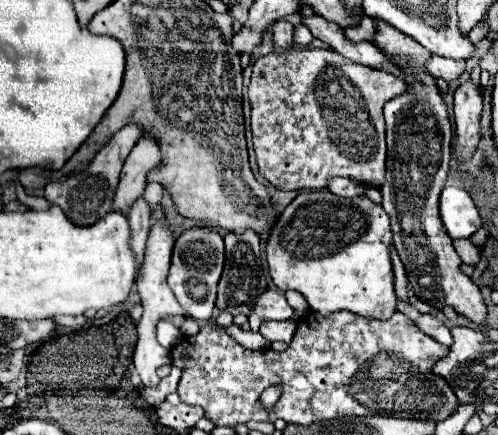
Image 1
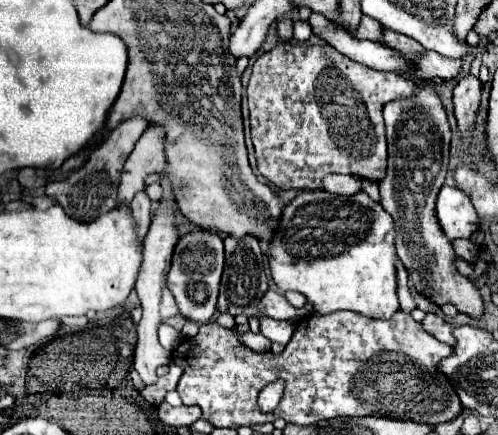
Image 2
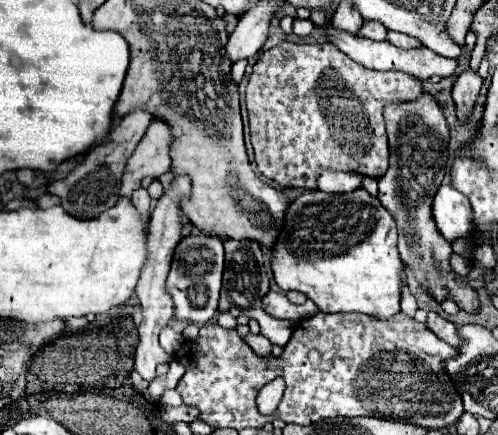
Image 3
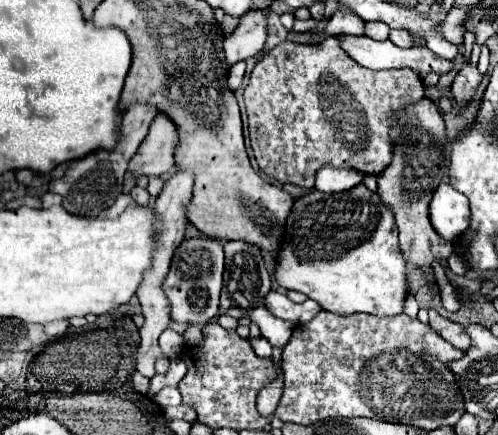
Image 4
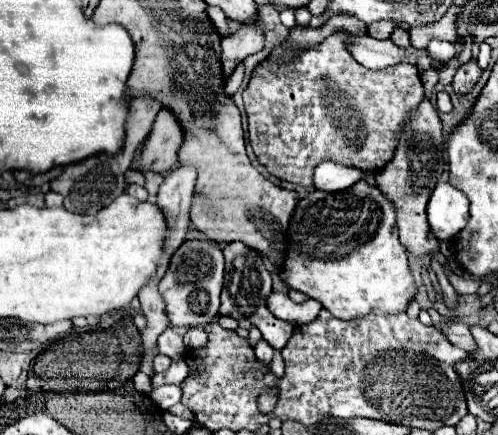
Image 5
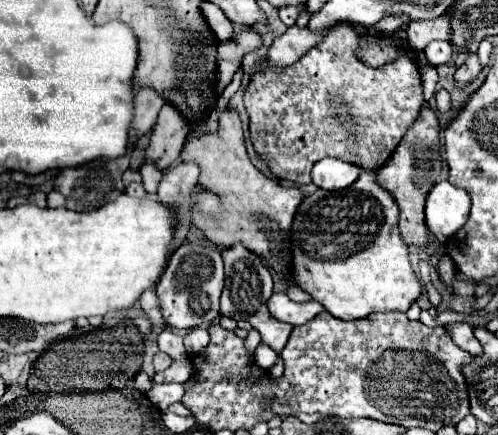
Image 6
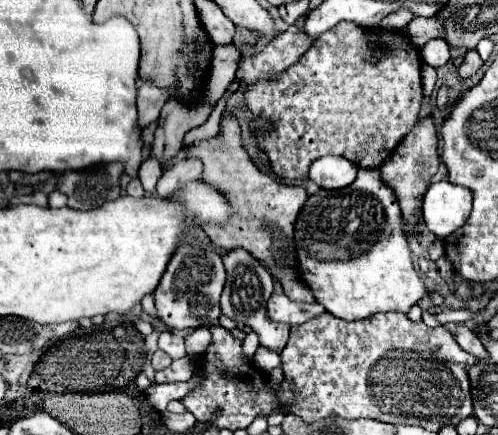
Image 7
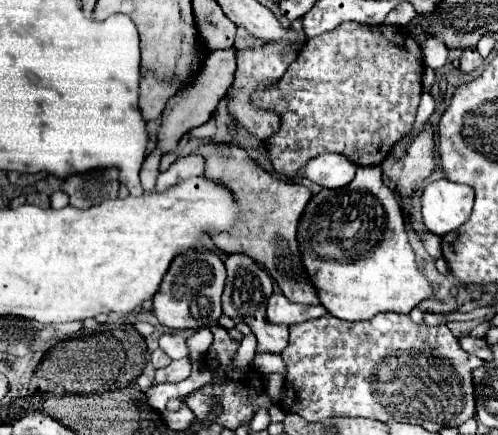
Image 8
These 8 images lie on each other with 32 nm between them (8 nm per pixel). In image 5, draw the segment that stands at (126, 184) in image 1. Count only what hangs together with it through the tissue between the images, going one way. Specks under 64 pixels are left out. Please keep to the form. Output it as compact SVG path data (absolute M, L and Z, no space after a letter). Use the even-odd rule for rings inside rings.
M160 110L140 156L132 162L138 172L164 174L176 168L176 152L182 144L182 128L168 110Z

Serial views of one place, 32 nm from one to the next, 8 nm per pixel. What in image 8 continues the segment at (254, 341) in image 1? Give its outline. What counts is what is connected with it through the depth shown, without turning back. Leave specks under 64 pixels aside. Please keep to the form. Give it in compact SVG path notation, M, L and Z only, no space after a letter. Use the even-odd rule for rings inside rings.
M256 352L254 356L254 366L262 372L262 374L272 374L272 372L280 372L282 376L286 376L286 368L284 362L280 358L280 354L270 354L270 352Z

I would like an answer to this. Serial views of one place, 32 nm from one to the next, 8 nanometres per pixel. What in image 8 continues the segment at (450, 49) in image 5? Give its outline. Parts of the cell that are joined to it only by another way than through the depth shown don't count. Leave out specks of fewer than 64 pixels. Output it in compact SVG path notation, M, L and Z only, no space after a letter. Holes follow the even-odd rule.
M442 42L424 43L422 45L422 54L424 65L430 66L434 70L442 68L448 60L448 48Z

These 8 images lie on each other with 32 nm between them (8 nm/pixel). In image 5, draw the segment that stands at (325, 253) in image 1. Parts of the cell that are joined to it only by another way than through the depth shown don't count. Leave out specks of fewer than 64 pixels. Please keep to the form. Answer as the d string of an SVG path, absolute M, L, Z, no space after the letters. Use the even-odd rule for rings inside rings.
M366 176L344 192L320 192L314 190L306 198L298 200L292 220L288 224L286 258L284 268L278 272L280 280L294 290L318 300L322 308L330 310L338 318L354 318L360 314L400 314L406 310L408 302L416 296L414 278L408 268L406 252L398 240L396 212L392 202L388 202L378 188L368 186Z

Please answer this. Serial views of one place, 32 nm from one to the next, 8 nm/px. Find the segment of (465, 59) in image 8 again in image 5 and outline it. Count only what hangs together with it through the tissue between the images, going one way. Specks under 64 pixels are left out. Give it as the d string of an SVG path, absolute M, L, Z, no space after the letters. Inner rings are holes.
M474 60L462 64L458 68L456 76L454 76L454 82L452 82L454 92L456 94L468 94L474 88L474 84L480 80L480 74L482 72L480 72L480 68L478 68L478 64Z

